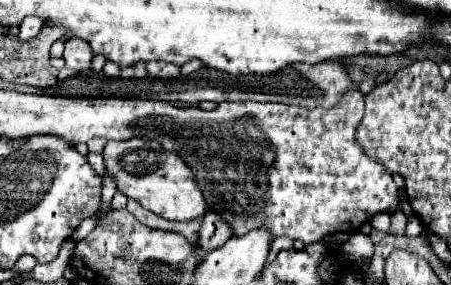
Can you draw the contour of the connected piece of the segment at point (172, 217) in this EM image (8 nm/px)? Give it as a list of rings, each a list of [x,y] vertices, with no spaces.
[[[141,139],[131,141],[109,141],[103,151],[105,173],[117,191],[127,199],[137,201],[141,207],[165,217],[169,221],[189,221],[207,213],[207,205],[203,203],[203,193],[195,187],[195,177],[191,169],[175,155],[163,151],[157,143],[145,143]]]

